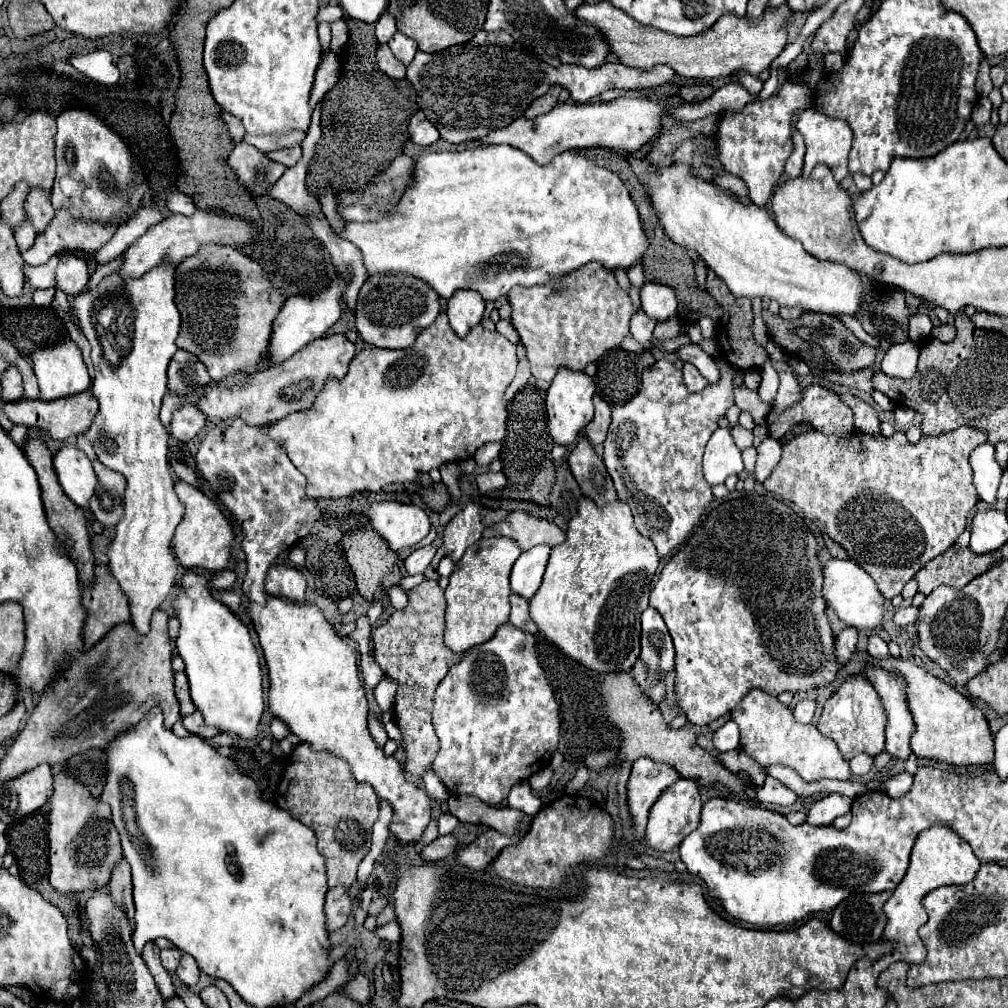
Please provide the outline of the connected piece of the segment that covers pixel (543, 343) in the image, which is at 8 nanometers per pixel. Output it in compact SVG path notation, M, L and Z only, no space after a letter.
M599 263L583 267L575 275L575 287L567 287L563 295L555 295L551 287L515 287L509 303L513 309L511 323L527 349L531 373L545 381L553 381L559 365L583 371L591 361L603 357L605 351L619 347L623 337L629 335L629 319L635 313L629 295L619 289L615 275L603 271Z

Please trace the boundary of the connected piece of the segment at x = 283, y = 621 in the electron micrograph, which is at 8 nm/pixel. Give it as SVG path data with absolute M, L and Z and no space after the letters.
M265 595L265 597L267 597L265 605L247 601L245 609L255 625L255 631L261 641L261 649L265 653L265 663L267 663L269 681L271 681L271 687L269 687L271 713L275 717L279 717L281 721L285 721L289 725L291 733L295 733L301 741L311 743L311 747L315 747L315 751L327 749L327 751L339 755L341 759L345 759L351 765L351 773L359 783L371 783L377 797L385 799L393 805L391 833L399 839L399 843L405 845L409 841L417 841L421 837L421 833L425 831L425 827L429 825L431 801L429 801L425 789L419 789L417 785L407 783L395 757L385 757L383 749L379 749L375 745L373 737L369 735L369 731L367 731L369 707L367 707L367 699L365 699L365 687L357 675L353 649L347 645L345 639L341 639L335 633L335 629L331 627L331 623L325 619L325 615L319 611L317 605L313 605L309 601L295 603L295 601L287 601L283 597L273 597L273 595Z

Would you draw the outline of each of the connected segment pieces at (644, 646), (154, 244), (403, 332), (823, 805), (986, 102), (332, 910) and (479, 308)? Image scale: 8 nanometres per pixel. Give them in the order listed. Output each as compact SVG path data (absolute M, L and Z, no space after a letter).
M647 609L641 615L641 663L647 671L649 685L655 685L659 679L663 679L667 673L673 671L675 663L675 651L673 641L669 635L669 629L665 627L663 617L655 609Z
M195 211L191 217L185 215L169 215L161 223L149 227L123 255L123 265L119 267L119 277L123 281L127 279L139 279L147 271L151 271L157 263L169 261L171 265L179 265L185 257L191 257L197 253L201 245L217 243L217 245L243 245L253 241L253 225L217 211Z
M373 275L359 293L355 309L357 331L361 339L373 347L407 349L417 335L437 319L439 309L439 297L435 291L429 291L425 283L419 283L419 279L407 279L407 275Z
M831 793L819 801L813 803L813 807L807 813L807 823L811 825L831 825L837 817L851 811L851 799L839 793Z
M988 97L979 99L979 102L974 108L971 115L971 120L976 127L979 126L979 124L986 124L990 121L992 108L992 103Z
M335 887L335 889L327 891L327 897L325 897L327 931L341 929L349 917L349 909L351 909L351 899L349 899L349 891L345 887Z
M457 291L447 303L449 325L459 337L465 337L471 327L481 323L483 311L485 301L481 299L481 295L475 295L471 291Z

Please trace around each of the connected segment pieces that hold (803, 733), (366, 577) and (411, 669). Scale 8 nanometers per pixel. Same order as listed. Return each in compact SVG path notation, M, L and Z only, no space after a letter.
M755 689L743 699L743 703L739 703L737 711L731 713L731 719L739 725L741 749L763 769L771 765L785 765L795 769L807 783L819 779L851 779L849 763L839 755L835 743L823 737L813 723L797 723L791 709L785 707L777 697Z
M359 527L343 535L343 549L347 561L353 569L357 591L363 599L375 601L381 587L381 579L391 573L395 561L399 559L387 547L387 541L381 535L375 535L371 527Z
M425 579L421 585L409 591L409 603L405 609L395 611L389 621L373 631L373 657L387 677L399 681L395 697L395 721L403 733L409 777L421 777L421 773L433 763L437 751L437 735L431 725L433 693L439 681L447 675L449 667L461 659L443 643L445 629L445 595L437 581Z

